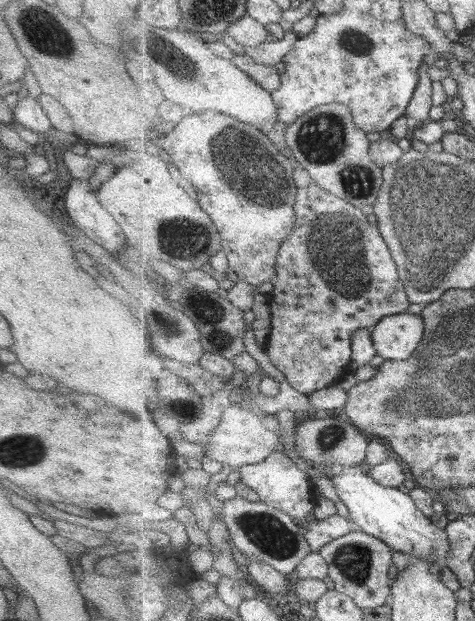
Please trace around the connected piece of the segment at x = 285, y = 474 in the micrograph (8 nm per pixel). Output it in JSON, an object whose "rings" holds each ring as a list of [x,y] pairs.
{"rings":[[[274,451],[261,463],[244,465],[238,471],[241,480],[255,490],[260,501],[286,512],[298,523],[304,525],[305,518],[314,512],[318,497],[313,493],[310,478],[284,452]]]}

